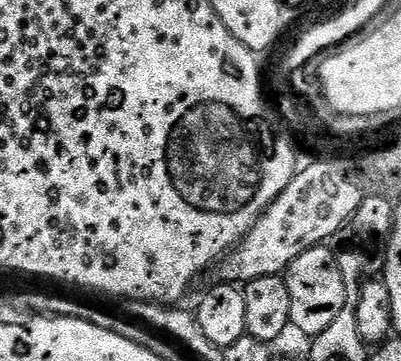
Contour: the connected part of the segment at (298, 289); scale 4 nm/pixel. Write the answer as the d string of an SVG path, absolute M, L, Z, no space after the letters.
M323 244L302 252L289 264L286 271L286 281L290 288L291 325L297 326L308 336L326 331L346 304L346 289L342 282L342 273L336 263L336 255L327 248L328 246Z

